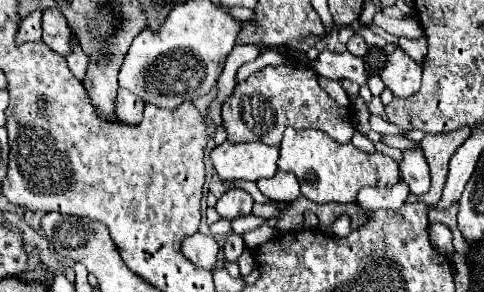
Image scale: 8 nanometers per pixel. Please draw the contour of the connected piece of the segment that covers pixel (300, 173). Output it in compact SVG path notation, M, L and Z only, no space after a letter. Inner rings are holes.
M287 128L281 140L279 170L293 172L301 184L301 194L317 204L355 202L355 196L365 186L393 186L399 182L399 164L381 154L365 154L353 144L337 144L329 136L317 130L295 130Z

